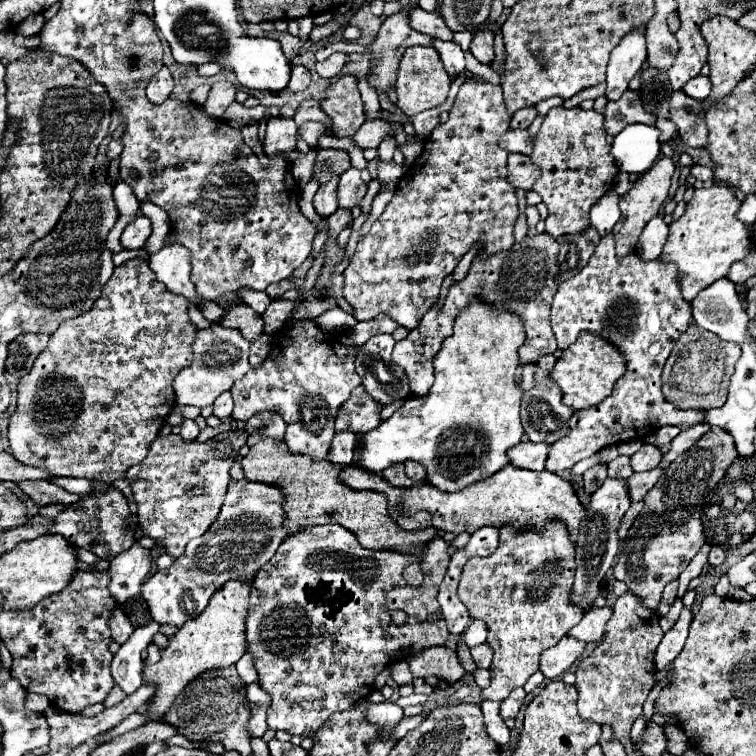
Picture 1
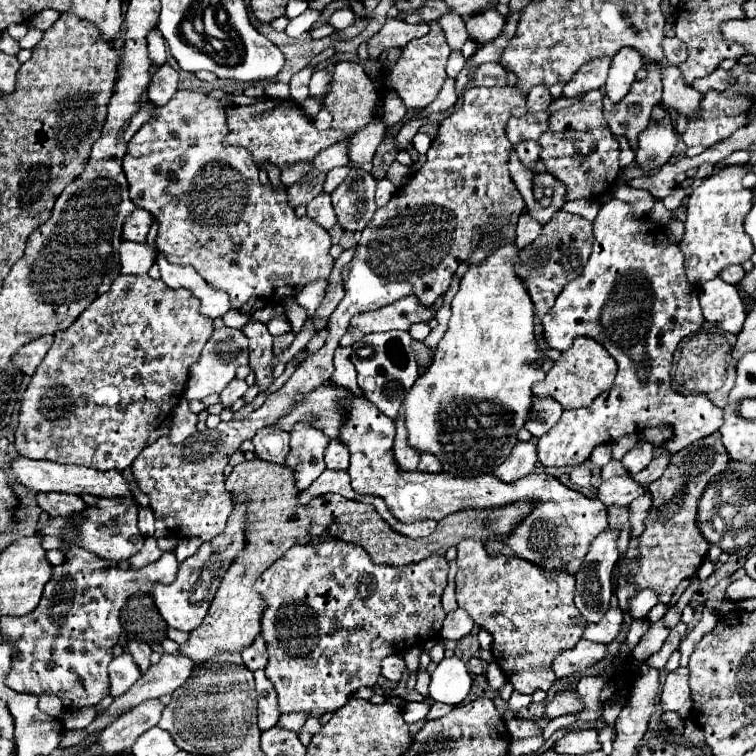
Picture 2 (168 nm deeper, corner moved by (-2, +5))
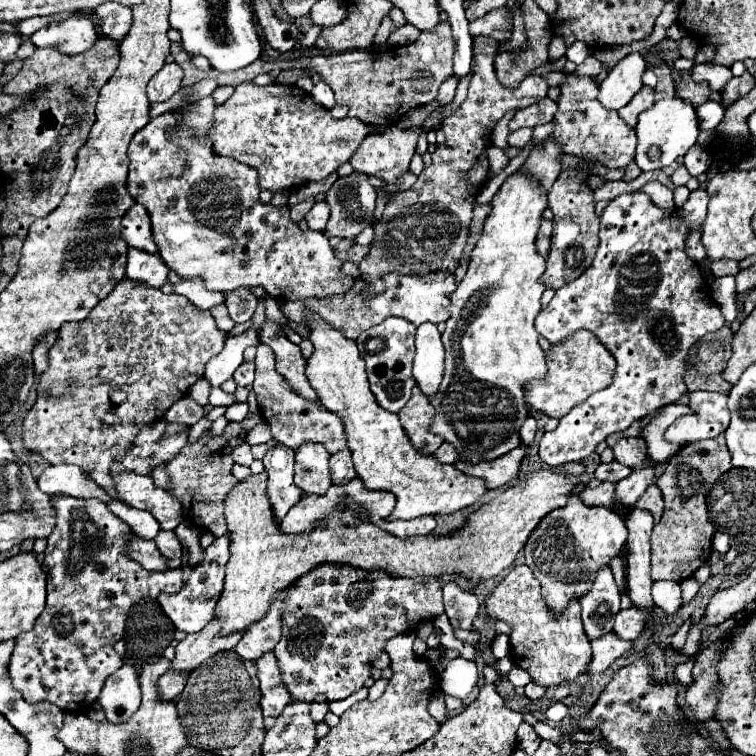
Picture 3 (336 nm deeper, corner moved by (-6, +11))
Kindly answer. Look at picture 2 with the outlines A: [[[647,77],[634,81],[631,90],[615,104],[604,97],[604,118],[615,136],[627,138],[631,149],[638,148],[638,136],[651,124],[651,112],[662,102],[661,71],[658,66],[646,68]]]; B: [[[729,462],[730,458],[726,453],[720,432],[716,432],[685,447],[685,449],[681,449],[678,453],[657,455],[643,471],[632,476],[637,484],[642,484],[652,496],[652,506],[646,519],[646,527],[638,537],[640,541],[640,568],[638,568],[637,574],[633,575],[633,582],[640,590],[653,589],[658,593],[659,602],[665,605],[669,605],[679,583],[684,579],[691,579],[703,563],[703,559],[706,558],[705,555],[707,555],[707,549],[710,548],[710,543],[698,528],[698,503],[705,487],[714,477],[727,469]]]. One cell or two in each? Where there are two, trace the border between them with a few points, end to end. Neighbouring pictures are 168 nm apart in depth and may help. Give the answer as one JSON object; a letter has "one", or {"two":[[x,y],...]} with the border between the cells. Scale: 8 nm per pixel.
{"A":"one","B":{"two":[[672,454],[663,472],[646,488]]}}

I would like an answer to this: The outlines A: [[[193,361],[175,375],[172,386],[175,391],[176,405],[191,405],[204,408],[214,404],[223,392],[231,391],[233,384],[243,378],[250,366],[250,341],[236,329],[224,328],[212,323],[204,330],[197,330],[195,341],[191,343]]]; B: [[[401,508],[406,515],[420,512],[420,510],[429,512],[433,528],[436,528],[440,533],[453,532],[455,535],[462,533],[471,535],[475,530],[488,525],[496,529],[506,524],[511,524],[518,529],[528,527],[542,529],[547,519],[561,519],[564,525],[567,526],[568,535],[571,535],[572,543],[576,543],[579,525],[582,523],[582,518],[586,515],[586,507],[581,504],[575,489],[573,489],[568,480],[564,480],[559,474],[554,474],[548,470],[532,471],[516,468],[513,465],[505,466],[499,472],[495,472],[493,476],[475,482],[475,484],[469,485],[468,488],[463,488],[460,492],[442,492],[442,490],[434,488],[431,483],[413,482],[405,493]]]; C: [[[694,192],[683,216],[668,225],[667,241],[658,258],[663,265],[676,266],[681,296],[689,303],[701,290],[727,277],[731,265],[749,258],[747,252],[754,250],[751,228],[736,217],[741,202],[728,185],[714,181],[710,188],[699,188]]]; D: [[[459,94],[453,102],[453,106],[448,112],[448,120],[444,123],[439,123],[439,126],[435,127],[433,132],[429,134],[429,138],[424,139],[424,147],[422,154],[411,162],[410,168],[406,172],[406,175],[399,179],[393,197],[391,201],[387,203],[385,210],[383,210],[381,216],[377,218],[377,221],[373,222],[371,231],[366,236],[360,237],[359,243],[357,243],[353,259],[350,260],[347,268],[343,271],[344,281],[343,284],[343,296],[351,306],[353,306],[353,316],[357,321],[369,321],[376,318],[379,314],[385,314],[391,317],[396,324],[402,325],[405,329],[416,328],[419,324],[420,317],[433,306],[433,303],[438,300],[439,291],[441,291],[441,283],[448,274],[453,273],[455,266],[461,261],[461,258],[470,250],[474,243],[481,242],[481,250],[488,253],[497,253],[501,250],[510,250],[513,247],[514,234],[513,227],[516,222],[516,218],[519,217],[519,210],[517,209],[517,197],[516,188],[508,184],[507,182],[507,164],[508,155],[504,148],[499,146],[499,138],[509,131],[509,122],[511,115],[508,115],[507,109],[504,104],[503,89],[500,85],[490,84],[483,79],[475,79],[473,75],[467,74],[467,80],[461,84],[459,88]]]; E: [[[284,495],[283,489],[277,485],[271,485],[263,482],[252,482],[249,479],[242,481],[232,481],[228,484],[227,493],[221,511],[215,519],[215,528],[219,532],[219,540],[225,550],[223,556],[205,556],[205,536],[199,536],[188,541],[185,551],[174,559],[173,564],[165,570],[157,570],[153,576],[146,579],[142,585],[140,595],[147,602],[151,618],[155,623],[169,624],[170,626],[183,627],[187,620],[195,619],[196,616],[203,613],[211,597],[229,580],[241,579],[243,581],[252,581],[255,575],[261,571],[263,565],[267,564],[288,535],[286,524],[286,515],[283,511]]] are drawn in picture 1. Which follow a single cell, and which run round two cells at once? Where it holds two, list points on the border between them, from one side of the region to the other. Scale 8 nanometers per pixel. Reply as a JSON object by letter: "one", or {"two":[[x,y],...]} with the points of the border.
{"A":"one","B":"one","C":"one","D":"one","E":"one"}

